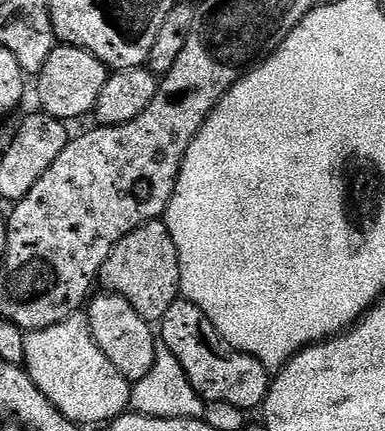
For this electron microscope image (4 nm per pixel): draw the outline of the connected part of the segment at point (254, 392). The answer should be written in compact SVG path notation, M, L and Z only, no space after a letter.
M181 297L174 302L160 321L160 339L180 361L192 389L206 403L225 401L247 413L253 413L265 404L272 382L271 372L256 357L225 343L212 321L194 303Z

